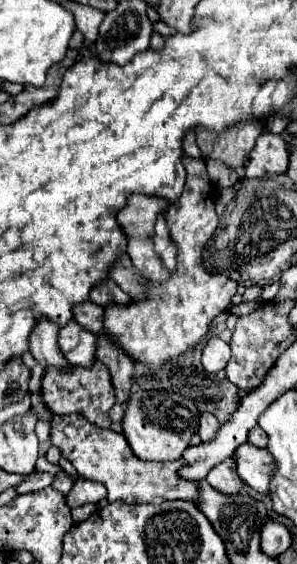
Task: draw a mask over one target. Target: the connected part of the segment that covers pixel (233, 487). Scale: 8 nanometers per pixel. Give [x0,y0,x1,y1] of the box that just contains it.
[206,457,242,495]

